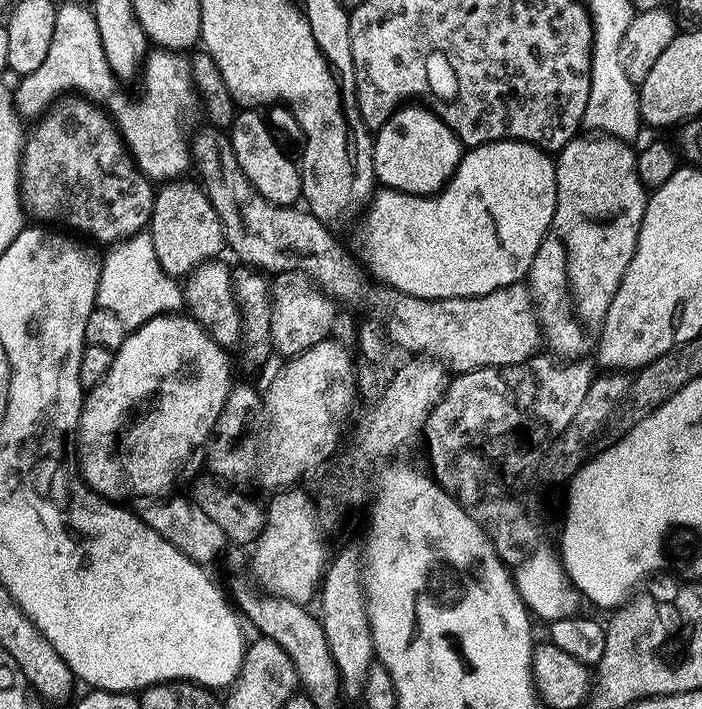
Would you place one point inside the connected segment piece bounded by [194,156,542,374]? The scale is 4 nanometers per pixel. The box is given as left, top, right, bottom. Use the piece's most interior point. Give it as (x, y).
(502, 328)

